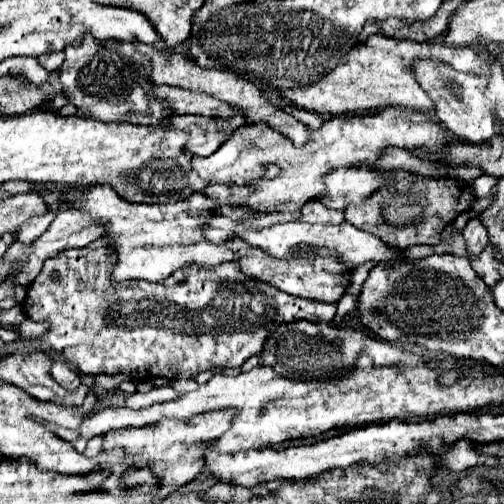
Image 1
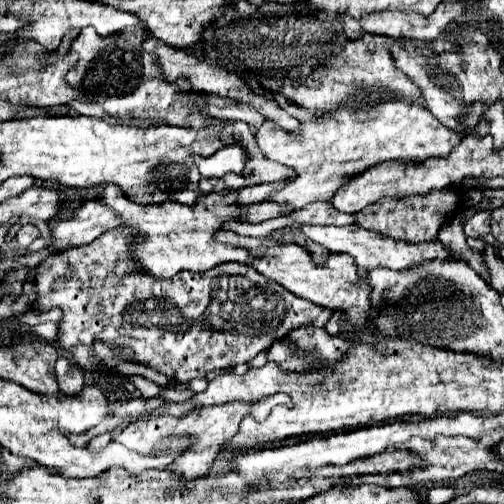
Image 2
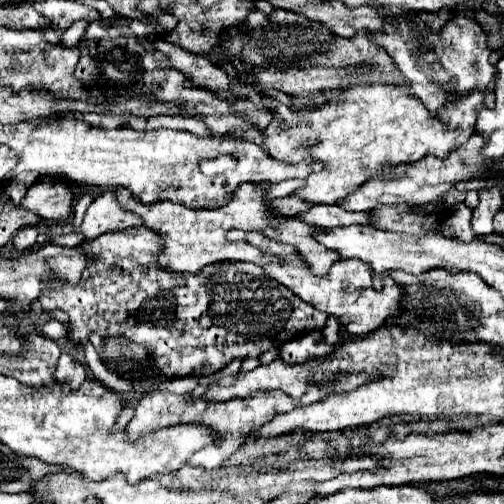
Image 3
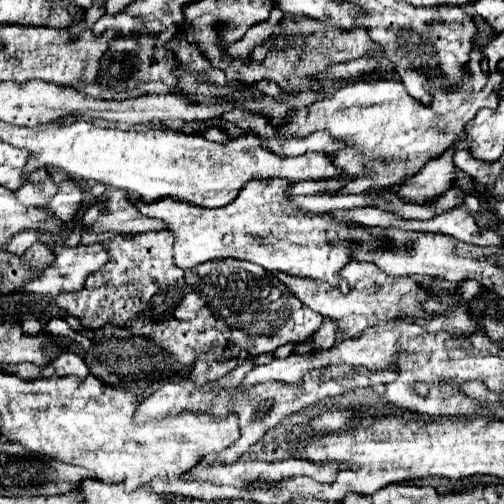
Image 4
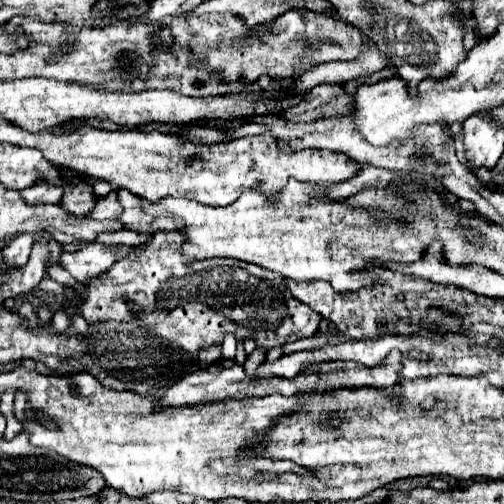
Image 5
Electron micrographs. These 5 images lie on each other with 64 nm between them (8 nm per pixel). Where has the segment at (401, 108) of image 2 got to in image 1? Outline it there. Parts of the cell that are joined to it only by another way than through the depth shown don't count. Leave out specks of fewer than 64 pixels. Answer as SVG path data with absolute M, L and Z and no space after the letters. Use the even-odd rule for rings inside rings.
M370 114L370 116L350 116L350 118L330 118L324 122L320 130L312 130L312 140L296 148L286 136L272 132L272 128L264 128L264 124L250 124L242 130L238 128L212 156L208 158L192 158L192 168L200 174L202 180L212 184L234 186L232 178L242 176L244 172L252 172L262 176L268 164L280 166L280 176L276 178L256 178L250 180L250 194L244 200L244 208L254 214L276 214L276 212L294 212L302 208L316 192L324 192L324 182L320 176L324 172L332 172L342 166L360 166L364 162L372 162L386 146L398 146L404 150L424 150L424 152L438 152L448 142L444 128L432 120L422 120L420 124L414 122L398 122L392 124L388 116Z

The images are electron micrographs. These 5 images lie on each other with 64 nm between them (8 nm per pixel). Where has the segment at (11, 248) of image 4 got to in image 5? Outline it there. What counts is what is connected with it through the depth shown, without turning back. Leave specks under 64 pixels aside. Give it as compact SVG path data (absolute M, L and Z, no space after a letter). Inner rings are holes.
M20 234L20 236L16 236L6 248L2 248L2 254L6 256L8 264L12 264L12 266L22 266L22 264L26 264L26 260L28 260L28 256L30 256L32 244L34 244L32 234Z

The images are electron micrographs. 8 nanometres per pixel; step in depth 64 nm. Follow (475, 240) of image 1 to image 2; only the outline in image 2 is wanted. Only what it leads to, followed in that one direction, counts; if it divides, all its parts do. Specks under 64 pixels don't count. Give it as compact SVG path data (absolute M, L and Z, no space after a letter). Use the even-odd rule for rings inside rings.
M478 212L464 224L464 234L470 238L480 238L480 236L486 236L488 232L490 232L488 212Z

